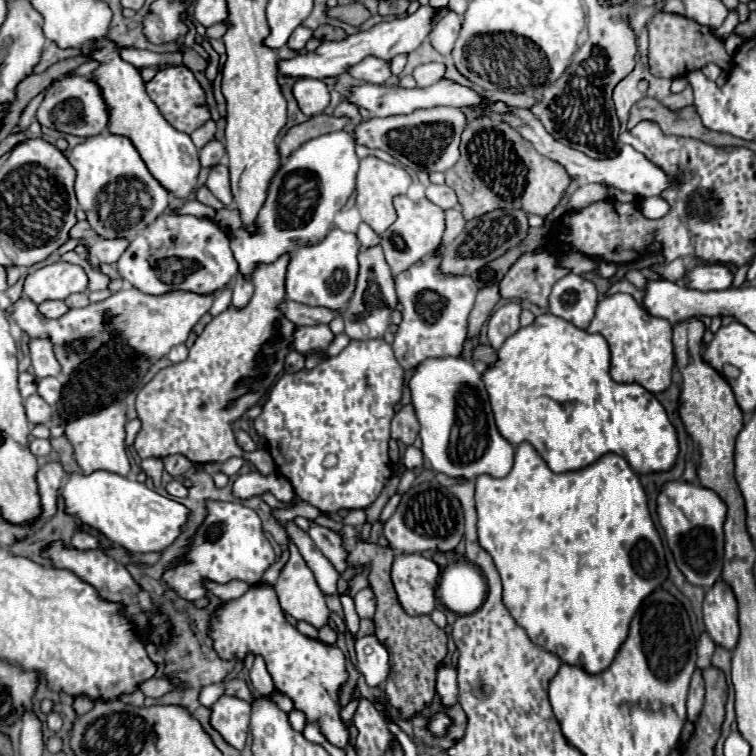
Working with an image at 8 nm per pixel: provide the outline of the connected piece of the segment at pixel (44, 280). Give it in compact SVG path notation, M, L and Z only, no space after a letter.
M55 262L29 274L23 284L23 294L35 304L47 300L65 300L73 292L87 290L87 276L81 266Z

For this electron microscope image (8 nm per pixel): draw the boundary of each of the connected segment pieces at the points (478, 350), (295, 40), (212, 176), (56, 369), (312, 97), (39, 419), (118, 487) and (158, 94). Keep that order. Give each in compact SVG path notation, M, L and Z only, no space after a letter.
M485 344L485 346L475 346L475 350L473 350L473 360L481 360L483 364L489 366L489 364L493 364L493 362L497 360L497 356L495 356L495 350Z
M305 26L295 28L295 30L293 30L293 36L291 36L289 42L287 42L287 46L289 46L293 52L301 52L311 36L313 36L313 30L309 30L309 28L305 28Z
M225 162L221 164L215 164L209 172L209 178L205 182L205 186L211 190L211 194L221 200L225 206L229 206L233 202L233 196L231 196L231 188L229 188L229 170L225 166Z
M31 338L29 340L29 352L31 352L29 356L31 356L31 364L33 364L33 370L35 370L37 378L59 376L61 374L61 364L57 364L51 340Z
M301 78L293 86L293 94L299 102L301 112L307 114L309 118L325 112L325 108L329 106L329 88L323 80Z
M33 394L25 400L25 410L31 424L45 424L53 416L53 408L39 394Z
M105 470L91 472L89 476L83 476L81 472L67 474L61 486L61 498L69 516L79 518L127 552L161 552L179 536L181 526L189 516L189 510L183 504L149 490L137 480Z
M167 66L167 68L159 68L153 76L153 80L145 82L147 94L149 98L157 104L157 108L161 110L163 118L177 128L179 132L191 134L193 130L197 130L199 126L203 126L209 118L209 106L205 102L205 90L201 88L201 84L197 82L197 78L193 76L193 72L187 66Z

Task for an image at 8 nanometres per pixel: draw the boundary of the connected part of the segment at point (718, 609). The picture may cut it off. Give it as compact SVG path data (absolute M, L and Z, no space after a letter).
M717 580L705 596L703 602L703 620L709 636L715 644L733 650L739 638L737 626L737 602L735 594L727 582Z

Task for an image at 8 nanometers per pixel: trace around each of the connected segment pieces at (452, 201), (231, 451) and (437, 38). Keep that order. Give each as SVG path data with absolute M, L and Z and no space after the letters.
M429 184L429 186L427 186L427 198L429 198L433 204L441 206L443 210L457 206L457 194L455 194L449 186L445 186L445 184L443 184L443 186L439 186L439 184Z
M281 256L273 264L259 266L251 276L255 286L251 302L241 310L229 306L223 314L215 316L197 336L187 360L159 370L155 378L139 390L137 414L141 420L141 430L135 438L135 450L141 458L165 458L171 454L183 454L193 464L207 464L225 462L231 456L245 454L233 438L231 422L239 420L247 412L247 408L255 406L267 392L267 388L271 388L271 384L279 378L279 374L283 372L285 356L289 354L289 342L293 340L295 324L277 310L279 302L285 300L287 264L289 256Z
M447 12L435 26L433 30L429 32L429 42L431 46L443 54L443 56L449 56L451 50L453 50L453 44L459 36L459 30L461 30L461 16L457 16L455 12Z

